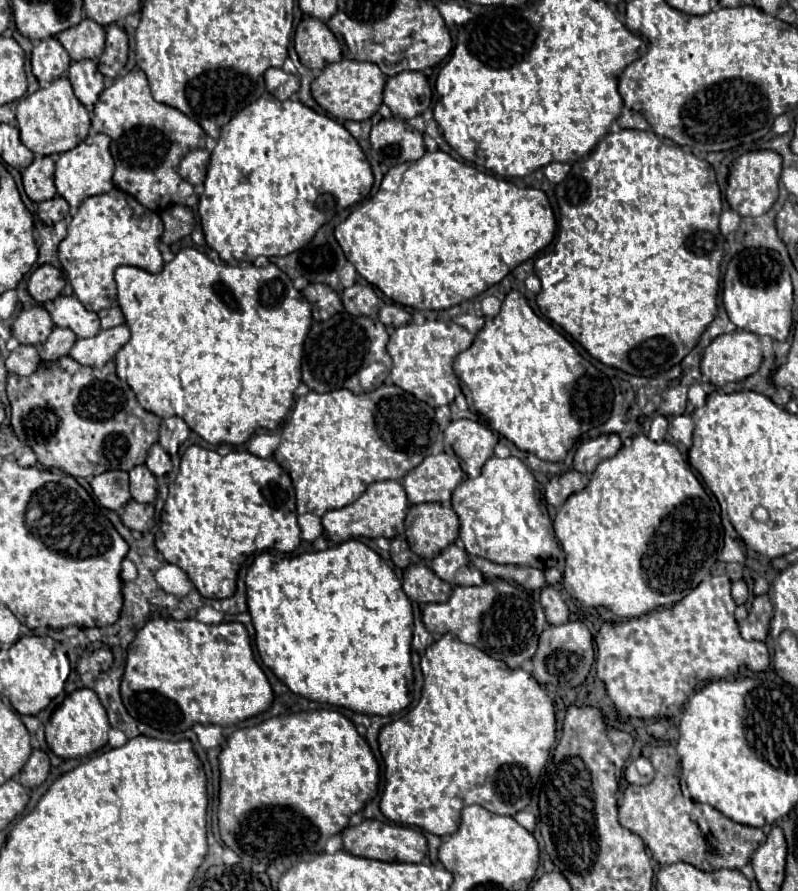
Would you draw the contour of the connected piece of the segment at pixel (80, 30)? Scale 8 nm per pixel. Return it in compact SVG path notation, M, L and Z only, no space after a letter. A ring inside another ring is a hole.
M83 19L79 25L61 31L57 39L73 61L97 59L105 49L105 29L91 19Z

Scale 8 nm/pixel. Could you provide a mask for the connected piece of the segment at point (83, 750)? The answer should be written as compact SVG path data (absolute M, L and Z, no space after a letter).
M77 689L65 697L63 705L51 715L49 723L45 725L45 739L49 749L61 759L75 759L87 757L107 745L109 721L99 697L91 689Z

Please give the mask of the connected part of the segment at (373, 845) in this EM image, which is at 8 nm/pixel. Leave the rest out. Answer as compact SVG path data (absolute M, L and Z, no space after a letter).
M365 819L357 827L347 827L341 831L343 849L351 855L365 857L365 859L379 859L379 861L405 861L405 863L421 863L427 853L427 839L421 831L393 825L393 823L381 823L375 819Z

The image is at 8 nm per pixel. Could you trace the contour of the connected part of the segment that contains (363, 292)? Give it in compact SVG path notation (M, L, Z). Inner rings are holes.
M355 283L353 287L345 289L343 295L343 307L347 313L353 315L365 315L365 317L377 317L379 311L379 297L375 295L373 287Z

